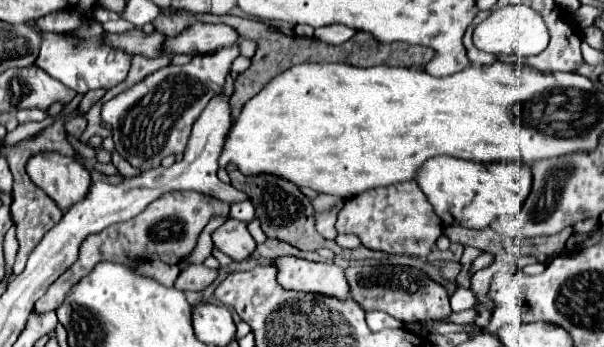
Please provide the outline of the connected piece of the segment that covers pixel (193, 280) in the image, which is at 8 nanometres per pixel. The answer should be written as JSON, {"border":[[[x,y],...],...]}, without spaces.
{"border":[[[198,264],[198,266],[190,266],[188,270],[184,270],[178,276],[178,280],[176,280],[174,286],[178,286],[180,290],[204,290],[216,278],[218,278],[218,272],[216,270],[210,270],[204,264]]]}

